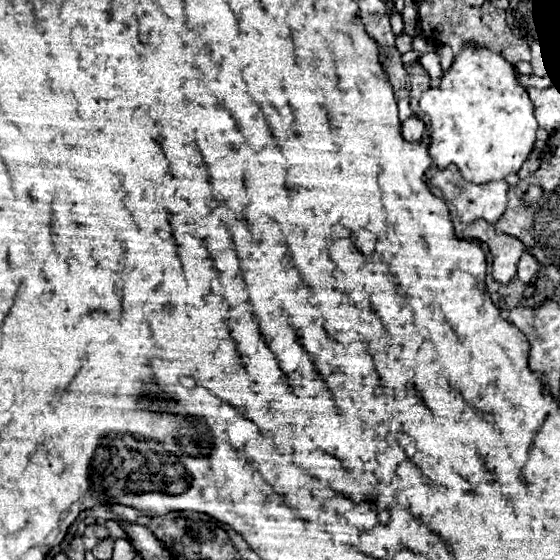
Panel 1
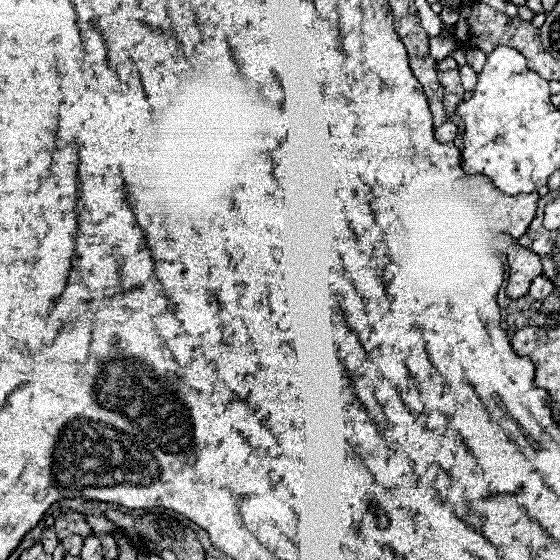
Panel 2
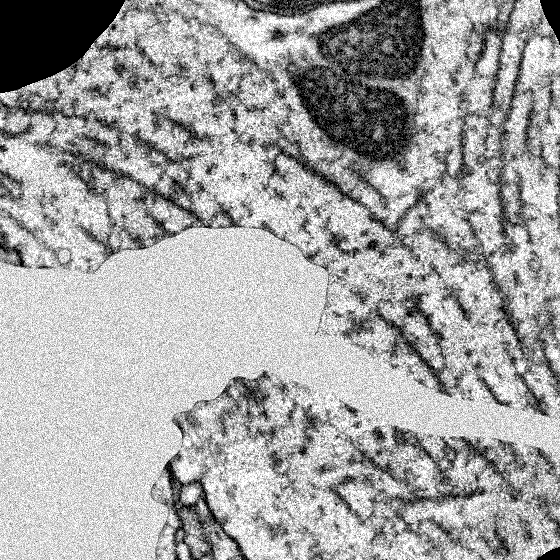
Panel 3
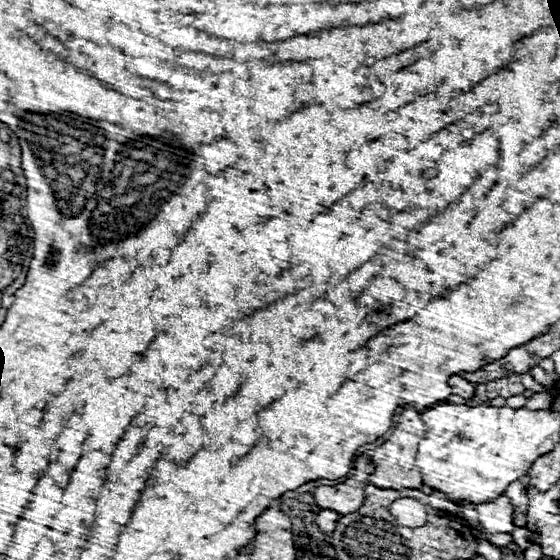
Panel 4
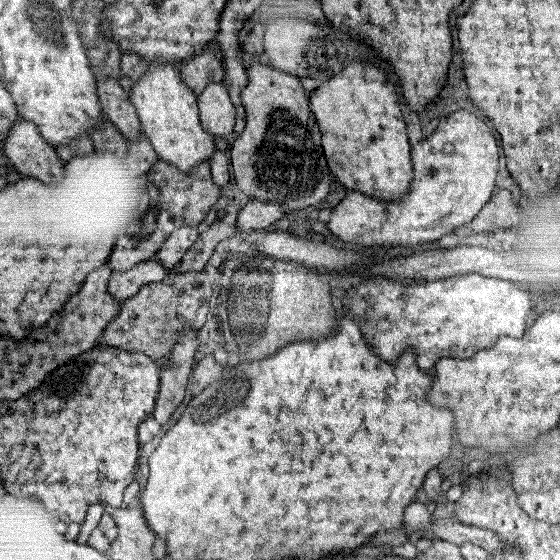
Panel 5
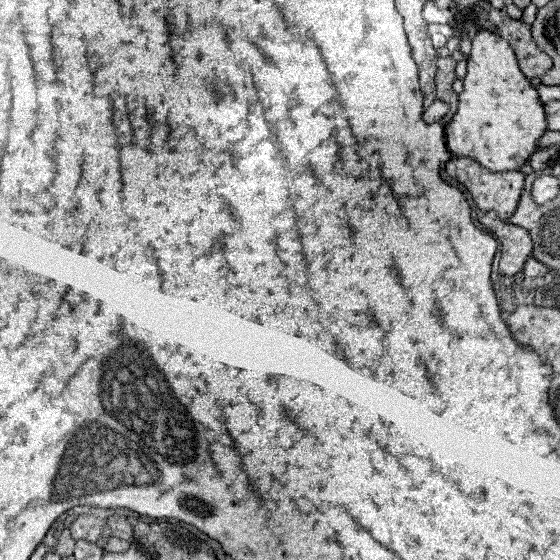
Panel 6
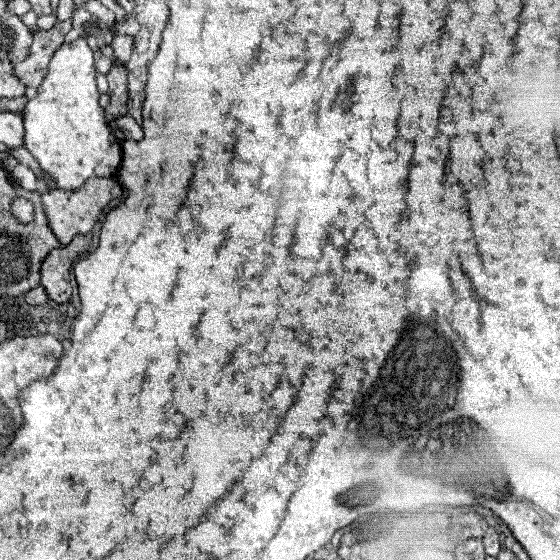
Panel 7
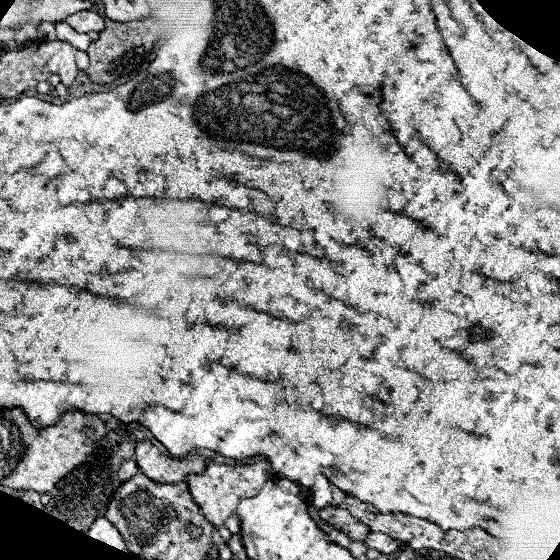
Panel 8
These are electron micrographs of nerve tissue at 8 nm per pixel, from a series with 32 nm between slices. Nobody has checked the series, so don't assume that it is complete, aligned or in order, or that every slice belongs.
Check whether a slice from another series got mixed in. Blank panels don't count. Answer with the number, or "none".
5

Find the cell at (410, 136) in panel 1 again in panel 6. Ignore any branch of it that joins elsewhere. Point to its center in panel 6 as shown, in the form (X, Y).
(438, 110)

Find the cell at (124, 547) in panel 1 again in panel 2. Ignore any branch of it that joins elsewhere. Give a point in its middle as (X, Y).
(92, 551)

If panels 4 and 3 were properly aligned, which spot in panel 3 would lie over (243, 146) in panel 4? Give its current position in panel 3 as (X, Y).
(412, 214)

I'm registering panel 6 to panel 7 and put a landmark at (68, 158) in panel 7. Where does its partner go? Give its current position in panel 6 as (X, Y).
(498, 142)

